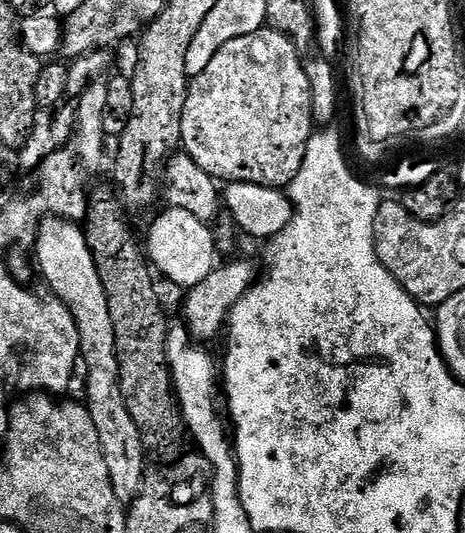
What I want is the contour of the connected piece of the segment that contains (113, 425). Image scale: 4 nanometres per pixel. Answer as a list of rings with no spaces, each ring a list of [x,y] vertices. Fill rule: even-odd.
[[[49,218],[39,228],[35,239],[36,246],[37,260],[41,263],[41,270],[49,282],[50,288],[54,291],[52,293],[56,296],[56,299],[62,300],[64,304],[68,305],[78,324],[83,372],[85,368],[85,392],[89,395],[87,407],[91,418],[95,422],[95,428],[99,430],[99,440],[105,451],[105,461],[111,474],[111,484],[115,494],[122,502],[132,501],[147,480],[147,475],[145,476],[147,449],[141,441],[139,426],[131,418],[131,410],[127,408],[127,402],[121,389],[115,326],[111,322],[111,310],[107,302],[107,294],[103,290],[101,275],[95,266],[93,251],[89,248],[89,239],[85,237],[84,227],[80,223],[60,218]]]

